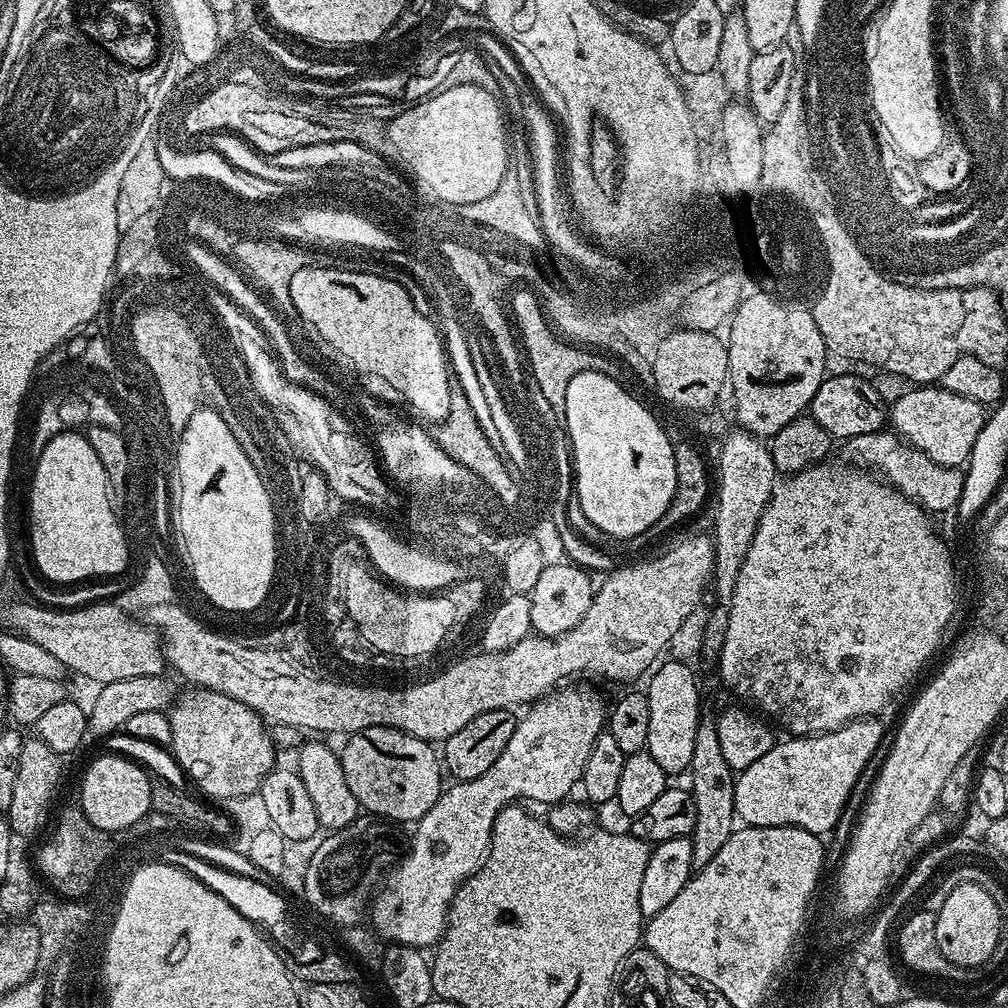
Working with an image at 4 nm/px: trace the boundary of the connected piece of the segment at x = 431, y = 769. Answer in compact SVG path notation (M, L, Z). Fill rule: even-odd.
M367 728L347 737L338 755L346 774L346 786L354 790L354 798L365 813L385 821L423 818L440 796L442 764L431 743L419 740L396 728Z

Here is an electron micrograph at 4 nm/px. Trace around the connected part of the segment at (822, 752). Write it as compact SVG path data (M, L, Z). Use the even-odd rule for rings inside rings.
M865 718L862 720L851 720L846 726L842 726L833 732L824 732L820 736L792 736L791 738L784 738L788 740L776 742L773 747L758 758L756 762L746 766L738 772L736 776L736 789L734 790L734 806L736 807L737 817L747 827L750 828L769 828L770 826L790 826L791 828L801 828L807 832L813 832L815 836L823 837L824 832L828 832L840 820L840 811L848 804L848 799L852 796L852 791L856 788L856 783L860 780L860 775L864 772L864 767L872 760L872 755L880 748L880 739L884 736L884 724L880 718Z

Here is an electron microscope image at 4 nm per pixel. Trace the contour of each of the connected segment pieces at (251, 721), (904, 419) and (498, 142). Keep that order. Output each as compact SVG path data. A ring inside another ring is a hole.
M192 686L187 690L175 697L167 713L172 735L170 751L185 777L193 780L205 797L217 796L224 802L259 793L260 784L277 763L278 755L264 717L242 702L209 688Z
M939 386L912 388L890 404L890 428L906 444L913 444L922 454L947 468L967 465L971 448L986 419L985 405L974 398L962 398Z
M454 86L428 97L427 100L397 111L387 121L387 147L392 147L396 160L417 180L420 188L432 188L446 198L480 199L489 197L500 177L510 172L510 144L504 141L504 120L500 117L501 101L478 86Z

